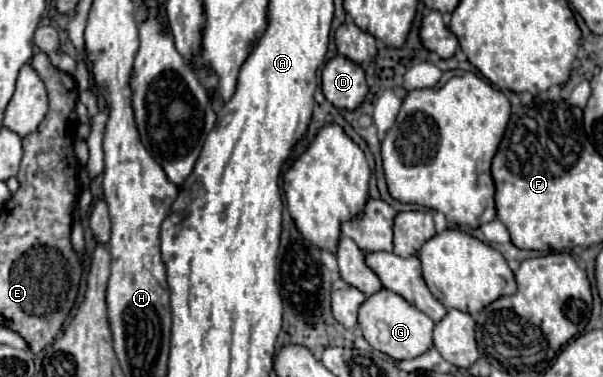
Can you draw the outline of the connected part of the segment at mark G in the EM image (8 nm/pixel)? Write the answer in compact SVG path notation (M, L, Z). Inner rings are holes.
M381 288L379 292L365 298L365 302L359 306L359 328L365 336L365 340L379 352L391 356L393 360L407 360L417 358L423 352L427 352L433 346L431 332L435 322L421 310L417 310L413 304L409 304L399 294Z

